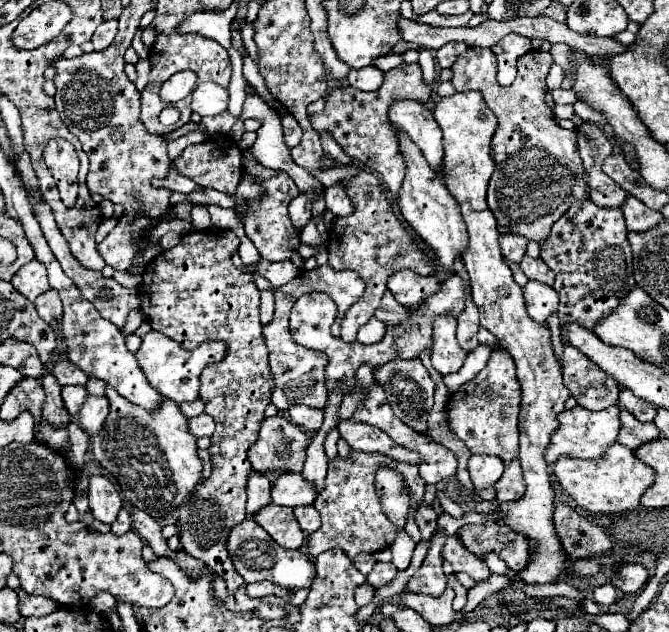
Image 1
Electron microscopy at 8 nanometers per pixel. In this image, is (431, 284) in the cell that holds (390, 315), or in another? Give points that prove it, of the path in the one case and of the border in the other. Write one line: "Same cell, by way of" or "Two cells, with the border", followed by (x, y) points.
Two cells, with the border (388, 288), (391, 290), (393, 297), (395, 297), (395, 299), (399, 303), (401, 303), (401, 305), (404, 305), (408, 310), (410, 310)

